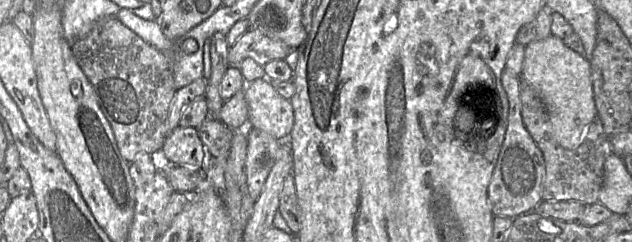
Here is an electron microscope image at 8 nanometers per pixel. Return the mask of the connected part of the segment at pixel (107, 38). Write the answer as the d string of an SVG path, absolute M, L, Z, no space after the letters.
M117 17L104 18L98 21L97 24L94 25L94 27L90 30L90 32L87 35L85 35L84 37L82 37L81 39L75 42L72 42L71 48L77 64L79 65L84 75L86 76L86 78L93 87L99 107L102 110L104 116L106 117L112 128L117 143L117 147L122 157L126 159L128 162L133 162L138 152L143 151L151 154L159 149L162 149L164 141L167 135L169 134L167 127L169 108L172 99L177 91L174 84L174 76L173 76L173 68L171 60L168 59L167 56L165 56L161 51L159 51L152 45L145 42L135 32L130 30L125 25L123 25Z

